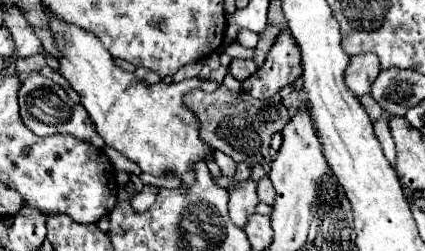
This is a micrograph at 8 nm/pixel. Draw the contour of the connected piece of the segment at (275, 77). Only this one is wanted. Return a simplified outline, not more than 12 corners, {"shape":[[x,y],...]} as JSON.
{"shape":[[280,33],[266,63],[242,83],[270,99],[302,75],[290,33]]}

